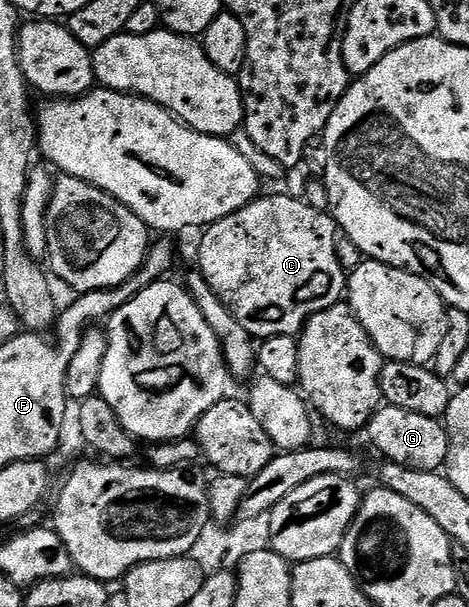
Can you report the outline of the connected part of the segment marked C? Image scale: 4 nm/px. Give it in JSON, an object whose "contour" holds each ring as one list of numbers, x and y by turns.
{"contour":[[271,194,268,198,260,196,245,208,241,208,237,212,233,212,221,220,217,220,213,225,206,227,202,234,203,239,199,242,198,273,202,274,205,281,209,284,209,288,213,288,213,292,217,292,221,304,225,304,225,308,229,308,229,312,237,320,237,324,241,324,241,328,245,328,245,332,249,332,251,337,256,340,272,338,273,336,285,336,286,334,298,335,303,325,313,315,325,308,335,306,344,297,348,275,338,262,337,248,335,247,337,241,335,220,327,210,318,210,311,207,302,197,290,198,287,194]]}

